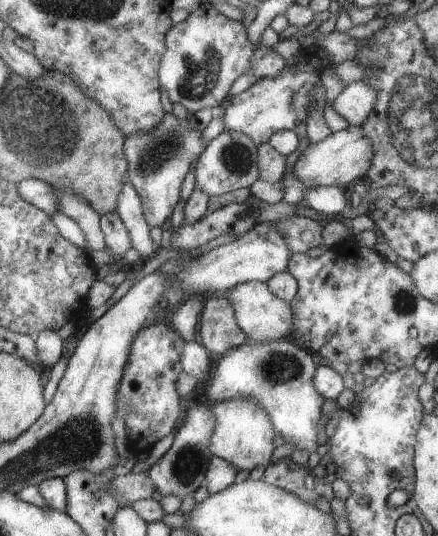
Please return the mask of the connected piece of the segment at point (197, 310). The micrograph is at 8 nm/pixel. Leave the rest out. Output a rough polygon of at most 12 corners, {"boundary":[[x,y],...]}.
{"boundary":[[196,292],[166,321],[185,342],[196,339],[196,323],[209,297]]}

